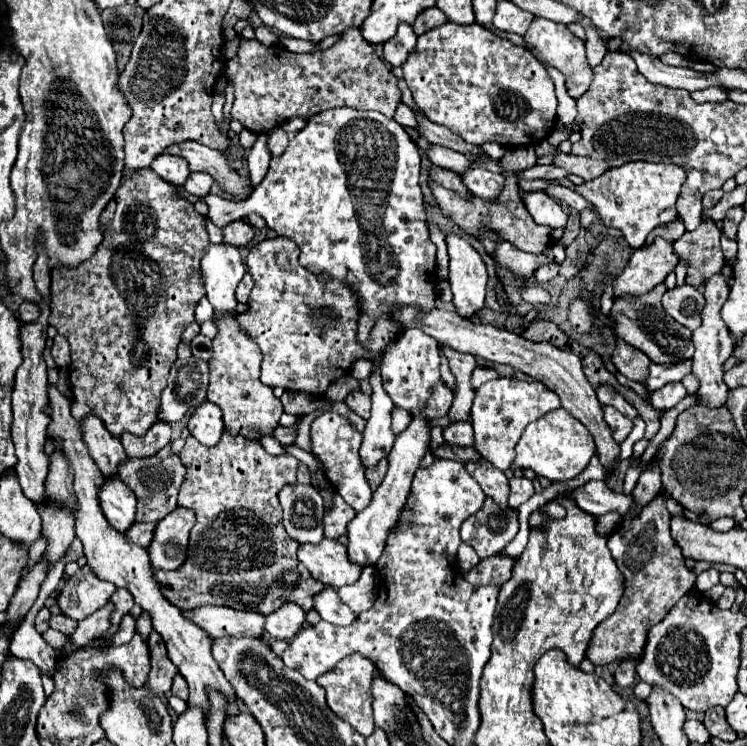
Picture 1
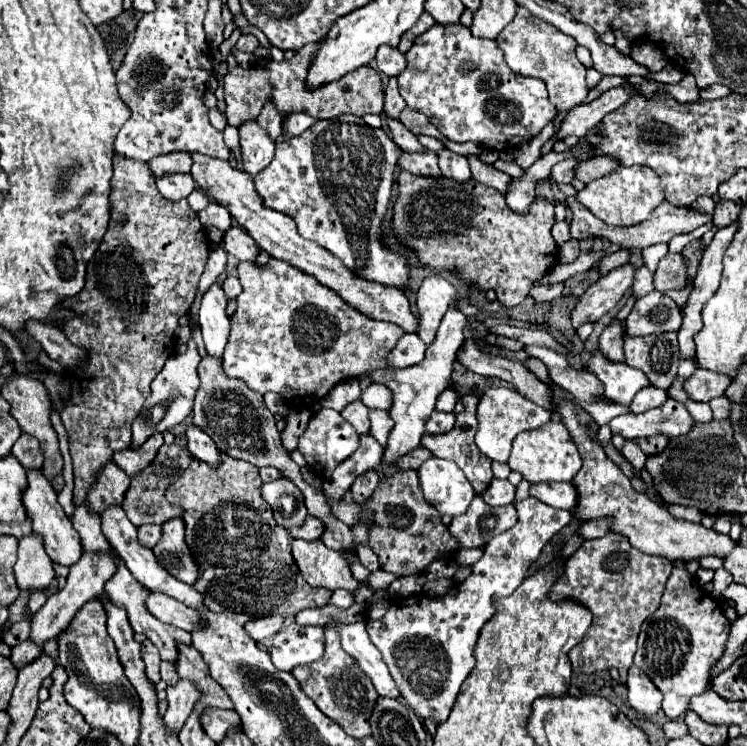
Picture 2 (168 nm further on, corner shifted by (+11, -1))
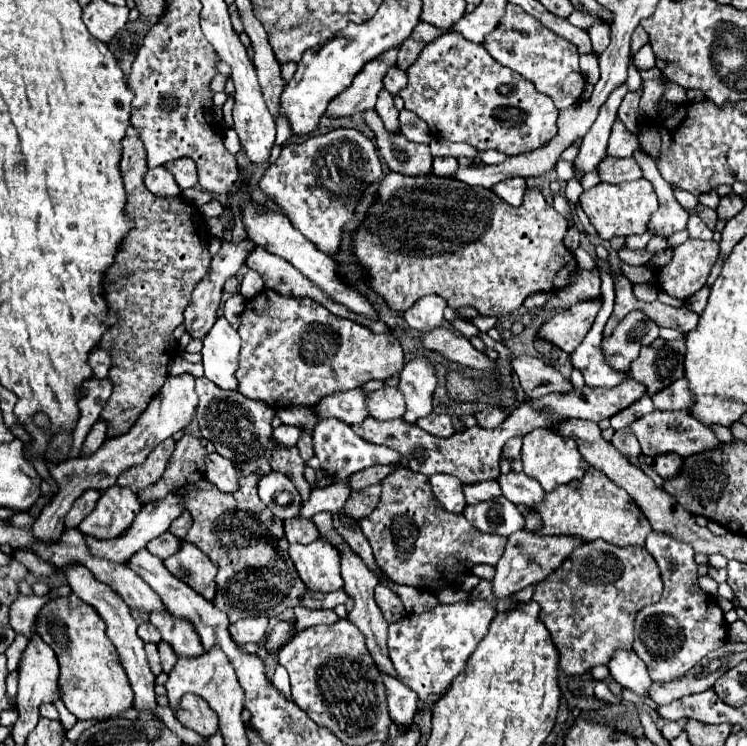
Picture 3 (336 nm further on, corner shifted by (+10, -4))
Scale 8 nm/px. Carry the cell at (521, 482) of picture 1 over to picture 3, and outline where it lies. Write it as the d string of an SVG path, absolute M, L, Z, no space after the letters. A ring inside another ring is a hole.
M487 481L487 483L477 483L477 485L463 485L463 489L465 489L467 503L473 503L473 505L503 497L501 487L499 487L497 481Z

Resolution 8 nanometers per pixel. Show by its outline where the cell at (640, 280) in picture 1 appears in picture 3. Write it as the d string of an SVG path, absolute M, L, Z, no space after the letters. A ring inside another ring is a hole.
M601 297L583 299L573 307L555 313L539 331L537 335L553 345L561 347L563 351L571 353L583 341L587 331L591 329L597 311L601 309Z

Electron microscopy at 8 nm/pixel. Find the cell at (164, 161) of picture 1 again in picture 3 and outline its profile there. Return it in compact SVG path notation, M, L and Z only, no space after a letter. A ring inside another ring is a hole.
M175 159L163 165L177 181L181 189L189 189L197 185L197 167L193 159Z

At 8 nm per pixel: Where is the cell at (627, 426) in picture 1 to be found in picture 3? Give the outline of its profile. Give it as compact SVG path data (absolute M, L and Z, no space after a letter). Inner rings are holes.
M653 411L629 425L629 431L641 443L643 455L659 455L659 453L677 453L681 457L689 457L693 453L713 449L719 445L719 439L713 435L709 427L705 427L699 419L695 419L689 411Z

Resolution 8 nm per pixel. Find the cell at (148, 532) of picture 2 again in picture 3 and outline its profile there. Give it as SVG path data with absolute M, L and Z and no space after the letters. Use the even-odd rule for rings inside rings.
M165 531L165 533L161 533L159 537L155 537L153 541L149 541L147 549L149 549L153 555L157 555L159 559L167 559L167 557L171 557L173 553L177 553L179 543L181 543L179 537L175 537L173 533Z

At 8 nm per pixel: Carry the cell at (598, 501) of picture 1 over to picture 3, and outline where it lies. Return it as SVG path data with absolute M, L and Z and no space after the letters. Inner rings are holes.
M507 473L507 475L499 475L497 477L501 489L503 489L503 495L519 505L527 505L527 507L533 507L537 503L543 503L545 501L545 489L531 477L527 477L525 473Z

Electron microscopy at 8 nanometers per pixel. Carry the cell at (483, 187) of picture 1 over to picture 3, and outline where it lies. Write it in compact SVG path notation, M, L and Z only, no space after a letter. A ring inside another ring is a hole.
M435 157L433 159L433 173L441 177L451 177L459 169L459 161L455 157Z

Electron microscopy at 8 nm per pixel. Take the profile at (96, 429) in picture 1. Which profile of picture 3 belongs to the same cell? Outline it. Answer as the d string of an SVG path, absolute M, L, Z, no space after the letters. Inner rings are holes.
M113 485L101 493L97 507L81 521L79 531L99 539L113 539L131 525L139 509L137 495L129 487Z

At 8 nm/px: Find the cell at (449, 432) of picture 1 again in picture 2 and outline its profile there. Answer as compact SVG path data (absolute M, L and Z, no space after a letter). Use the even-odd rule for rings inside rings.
M432 412L428 422L426 422L426 432L428 434L446 434L454 428L456 416L454 414L444 414L444 412Z

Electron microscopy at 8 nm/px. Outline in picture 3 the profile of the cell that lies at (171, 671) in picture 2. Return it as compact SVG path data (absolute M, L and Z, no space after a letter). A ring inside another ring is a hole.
M163 641L157 645L159 647L159 655L161 655L161 665L163 665L163 671L169 673L169 669L173 669L173 665L177 663L177 655L169 649L169 645L165 645Z

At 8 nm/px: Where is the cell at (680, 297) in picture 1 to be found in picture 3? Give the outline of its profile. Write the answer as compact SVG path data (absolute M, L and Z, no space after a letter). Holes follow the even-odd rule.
M631 311L617 325L615 333L603 339L603 353L613 367L629 371L629 363L635 359L635 351L639 351L641 345L651 345L659 337L659 331L661 327L643 311Z

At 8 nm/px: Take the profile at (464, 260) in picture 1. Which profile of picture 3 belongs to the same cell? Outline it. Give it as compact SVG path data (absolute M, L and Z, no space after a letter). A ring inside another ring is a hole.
M427 357L411 359L401 371L397 389L403 393L407 411L403 421L417 425L417 419L433 413L433 393L437 389L437 371Z

